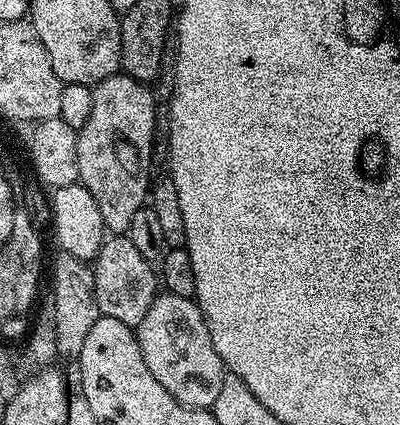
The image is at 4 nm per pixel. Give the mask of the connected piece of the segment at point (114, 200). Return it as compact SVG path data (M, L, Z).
M122 71L98 82L93 86L92 115L88 117L88 123L84 123L84 127L77 130L78 181L85 189L92 191L92 199L96 199L100 215L104 215L107 230L114 235L129 234L136 211L140 211L147 204L148 194L152 189L150 156L154 153L154 120L158 117L158 109L154 106L150 89L149 84L142 84Z

